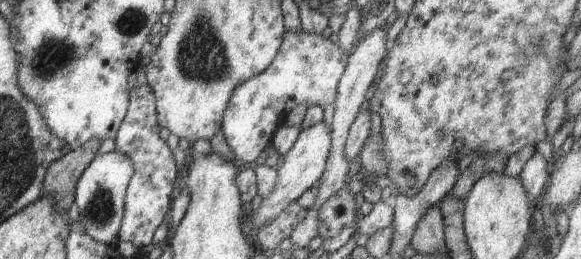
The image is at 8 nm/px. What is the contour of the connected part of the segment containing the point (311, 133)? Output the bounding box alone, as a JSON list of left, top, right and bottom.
[247,121,331,236]

